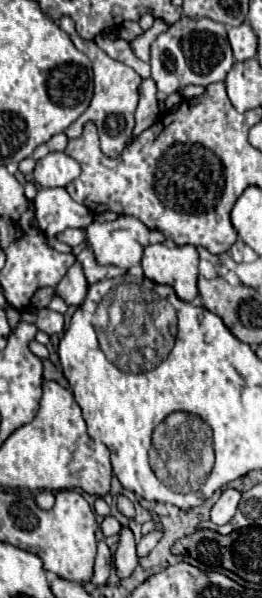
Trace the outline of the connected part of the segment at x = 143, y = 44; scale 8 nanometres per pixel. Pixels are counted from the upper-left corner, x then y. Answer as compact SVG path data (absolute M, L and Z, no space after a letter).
M156 21L152 29L144 31L138 39L134 39L134 41L132 41L132 51L136 53L136 57L142 59L142 61L148 61L148 59L150 59L150 43L154 41L154 37L156 37L158 33L162 33L162 31L166 31L166 29L168 29L166 23Z

